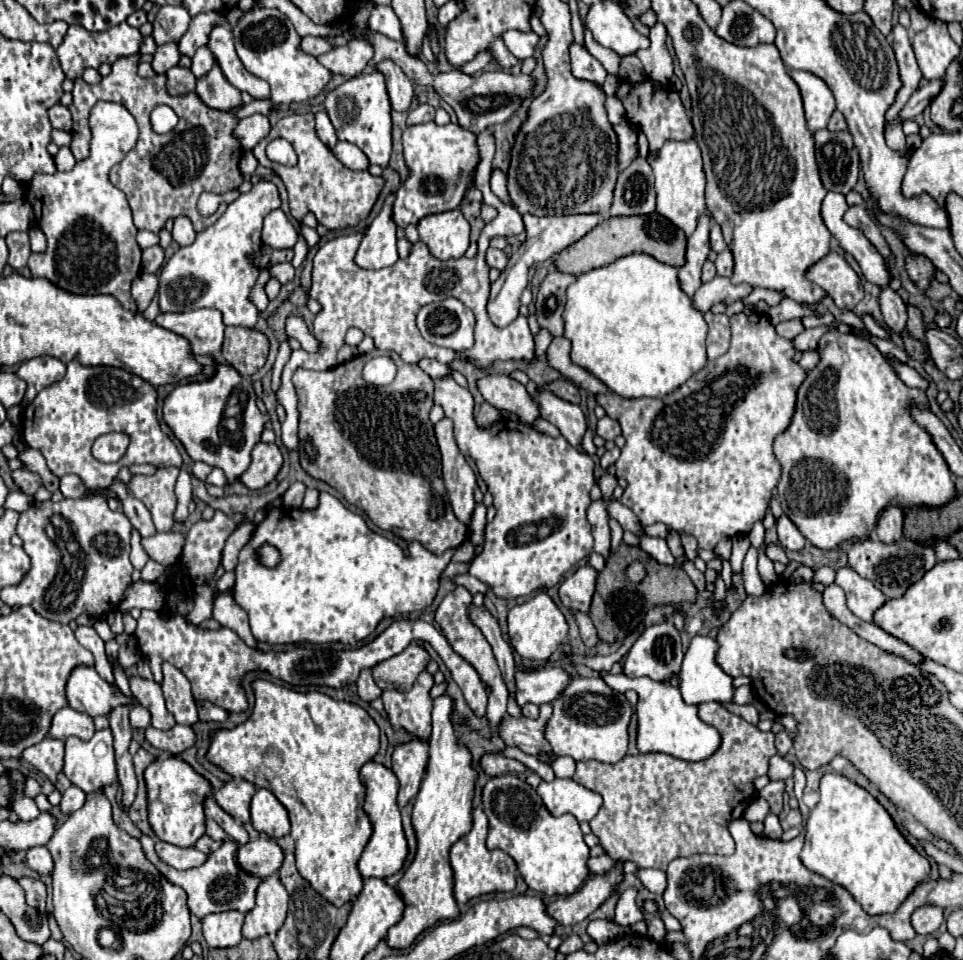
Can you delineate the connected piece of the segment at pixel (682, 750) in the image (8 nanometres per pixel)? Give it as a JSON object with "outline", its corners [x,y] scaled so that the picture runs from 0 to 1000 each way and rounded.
{"outline":[[[633,700],[623,701],[627,709],[640,721],[652,719],[663,721],[660,746],[663,746],[663,781],[665,783],[690,783],[712,794],[729,794],[737,790],[748,777],[748,765],[741,756],[725,748],[725,735],[710,733],[706,719],[702,715],[673,708],[673,706],[652,706],[647,701],[637,703]]]}

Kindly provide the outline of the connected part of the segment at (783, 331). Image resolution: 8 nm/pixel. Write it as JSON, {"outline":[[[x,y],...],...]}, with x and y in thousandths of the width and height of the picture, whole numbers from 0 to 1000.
{"outline":[[[822,331],[822,333],[818,333],[818,335],[810,335],[810,338],[806,340],[808,350],[818,352],[818,354],[827,352],[833,344],[835,344],[835,338],[833,338],[833,333],[831,333],[831,331]]]}

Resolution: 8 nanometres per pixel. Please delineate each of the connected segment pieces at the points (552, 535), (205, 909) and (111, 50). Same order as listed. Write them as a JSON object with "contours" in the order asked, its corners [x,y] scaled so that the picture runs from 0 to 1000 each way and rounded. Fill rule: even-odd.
{"contours":[[[[471,394],[451,396],[451,419],[461,425],[463,435],[471,440],[471,456],[476,469],[488,475],[501,500],[507,504],[507,513],[513,517],[515,540],[505,546],[505,565],[501,575],[492,581],[488,598],[523,625],[550,621],[561,613],[573,613],[582,602],[604,581],[615,577],[615,554],[609,542],[609,529],[613,527],[613,508],[617,506],[617,481],[609,471],[592,465],[588,456],[571,456],[557,446],[536,440],[517,438],[507,446],[498,446],[492,438],[492,415],[490,410],[476,402]]],[[[145,871],[147,873],[147,881],[150,888],[156,890],[156,898],[160,898],[160,902],[179,919],[189,923],[195,929],[195,946],[201,954],[216,954],[222,950],[235,950],[235,948],[247,948],[258,952],[264,946],[264,935],[266,935],[266,925],[270,923],[272,915],[262,913],[258,908],[253,908],[247,900],[245,900],[245,883],[247,879],[241,875],[233,875],[231,881],[226,885],[222,885],[218,890],[218,894],[214,896],[214,900],[206,902],[206,904],[197,904],[197,906],[179,906],[174,904],[174,900],[170,900],[162,888],[160,888],[160,879],[156,871]]],[[[127,23],[123,27],[116,27],[110,33],[91,33],[89,29],[75,25],[66,38],[66,44],[60,48],[58,58],[62,63],[62,69],[71,83],[79,83],[85,79],[89,71],[102,71],[104,67],[118,67],[127,58],[141,56],[147,46],[147,35],[143,29],[137,29],[133,23]]]]}

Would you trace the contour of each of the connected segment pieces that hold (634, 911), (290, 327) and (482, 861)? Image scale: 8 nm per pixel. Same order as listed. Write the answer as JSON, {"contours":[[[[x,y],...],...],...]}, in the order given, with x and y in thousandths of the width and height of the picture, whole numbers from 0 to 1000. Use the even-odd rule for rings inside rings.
{"contours":[[[[652,925],[646,929],[646,935],[643,935],[639,946],[638,959],[646,965],[656,965],[668,957],[668,952],[663,944],[658,942],[663,927]]],[[[312,329],[297,331],[297,348],[303,348],[303,352],[307,352],[319,367],[327,368],[332,363],[332,354],[328,354],[328,350],[318,342],[318,335]]],[[[496,840],[490,846],[490,852],[492,852],[490,865],[476,877],[471,877],[471,881],[467,883],[467,900],[471,906],[471,935],[476,942],[484,942],[486,938],[509,929],[530,929],[536,923],[536,902],[525,902],[528,890],[505,883],[507,852],[503,844]]]]}

